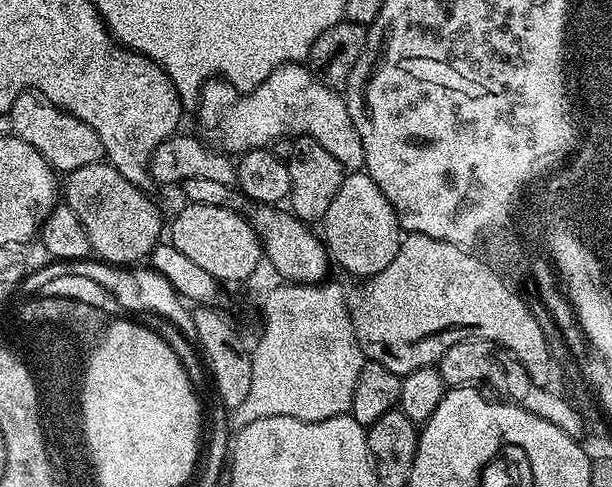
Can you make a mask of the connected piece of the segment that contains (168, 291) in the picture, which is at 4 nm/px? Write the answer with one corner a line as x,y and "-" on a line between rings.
92,257
89,259
55,260
47,264
35,272
29,272
26,278
22,280
20,289
30,293
26,295
39,294
47,282
61,276
85,277
85,279
95,281
96,284
101,285
108,293
112,294
118,301
121,310
134,315
137,315
136,313
160,315
170,321
188,341
195,340
196,325
191,308
185,302
182,302
181,296
174,286
154,268
142,265
126,268
125,266
115,266

